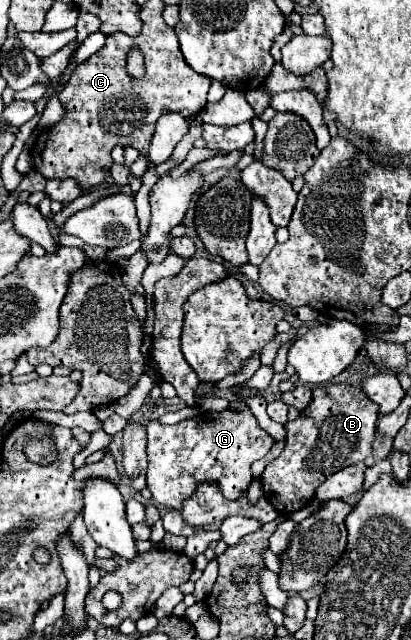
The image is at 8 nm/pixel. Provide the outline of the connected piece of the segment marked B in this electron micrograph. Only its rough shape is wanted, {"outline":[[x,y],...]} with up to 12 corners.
{"outline":[[313,389],[261,477],[279,513],[371,453],[379,407]]}

